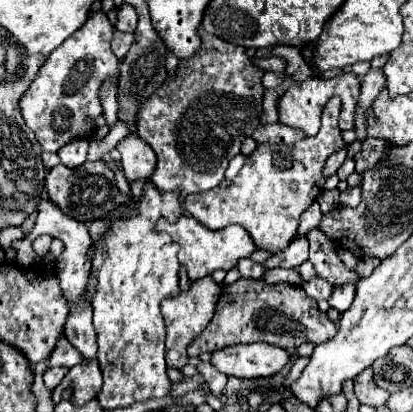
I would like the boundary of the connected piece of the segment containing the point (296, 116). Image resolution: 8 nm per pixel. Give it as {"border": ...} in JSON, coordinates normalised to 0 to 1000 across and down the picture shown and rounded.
{"border":[[[831,175],[816,189],[772,189],[772,184],[753,184],[738,199],[709,199],[680,233],[671,248],[671,267],[676,267],[676,296],[690,306],[709,306],[738,320],[738,330],[763,330],[772,320],[772,301],[777,301],[777,272],[792,252],[797,238],[821,233],[826,238],[826,277],[821,277],[821,311],[840,316],[855,311],[855,267],[864,252],[864,233],[869,233],[869,189],[855,175]]]}

